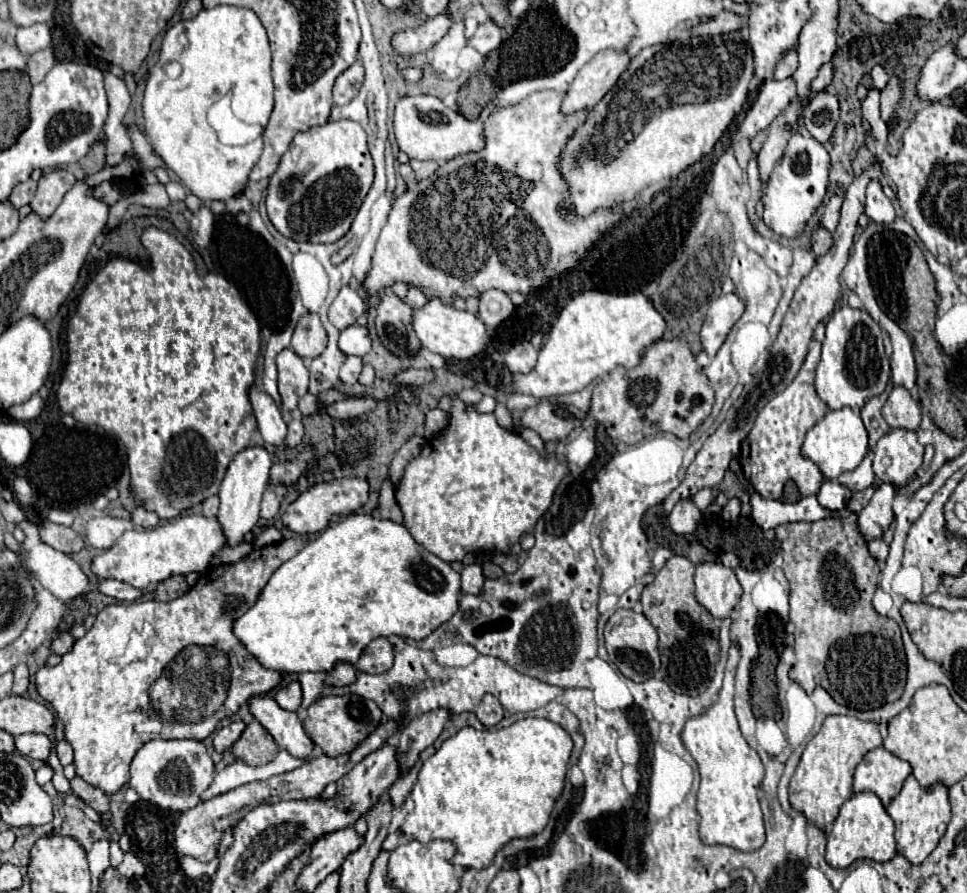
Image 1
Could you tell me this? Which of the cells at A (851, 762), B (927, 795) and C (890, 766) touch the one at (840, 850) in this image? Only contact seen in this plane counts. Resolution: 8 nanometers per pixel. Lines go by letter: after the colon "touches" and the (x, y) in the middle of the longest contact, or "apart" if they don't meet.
A: touches (838, 812)
B: touches (894, 827)
C: touches (872, 793)

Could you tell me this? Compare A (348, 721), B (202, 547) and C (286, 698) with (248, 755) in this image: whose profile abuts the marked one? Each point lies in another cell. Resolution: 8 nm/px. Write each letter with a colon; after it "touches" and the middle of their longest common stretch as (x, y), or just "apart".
A: apart
B: apart
C: apart

